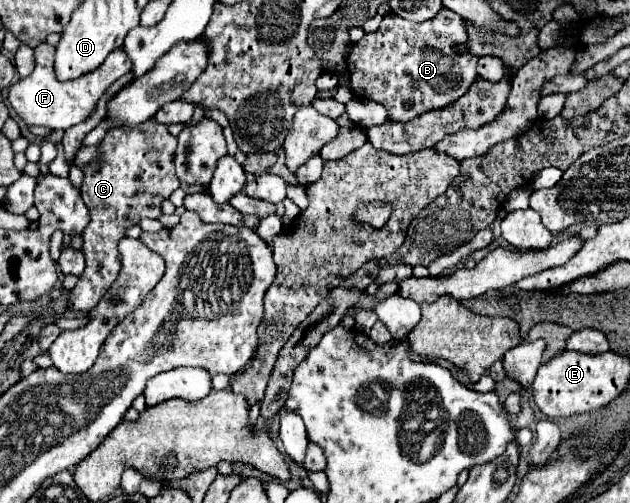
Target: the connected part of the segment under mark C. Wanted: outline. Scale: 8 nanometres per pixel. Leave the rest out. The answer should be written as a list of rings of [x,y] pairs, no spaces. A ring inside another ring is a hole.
[[[153,120],[143,122],[141,126],[127,126],[127,128],[111,128],[103,142],[97,148],[95,158],[83,168],[83,202],[89,208],[89,226],[83,230],[83,252],[85,252],[85,272],[79,276],[77,286],[71,290],[69,296],[69,308],[71,310],[81,310],[87,312],[91,310],[99,298],[109,290],[109,286],[115,282],[117,272],[119,272],[119,252],[117,252],[117,242],[125,236],[125,228],[137,224],[141,218],[159,218],[161,214],[161,202],[171,196],[173,190],[181,186],[181,180],[177,178],[175,172],[175,150],[177,150],[177,138],[169,134],[165,124],[157,124]]]

